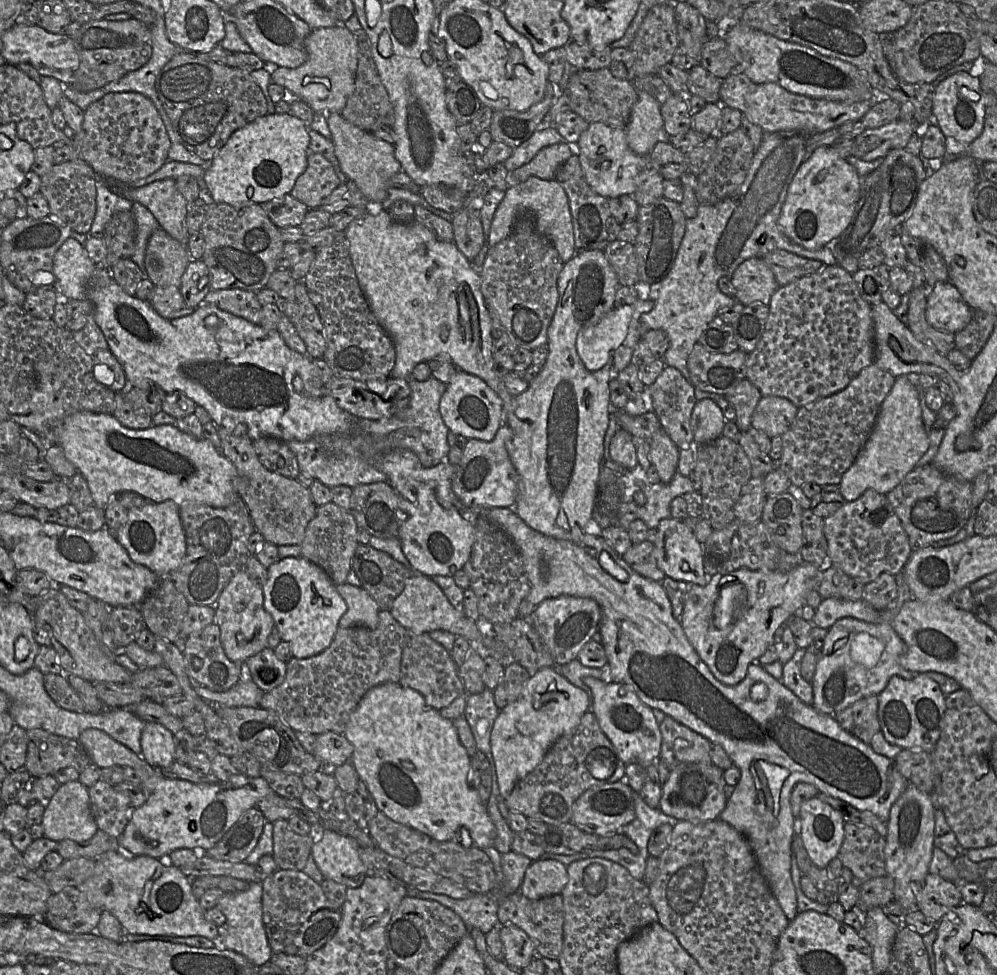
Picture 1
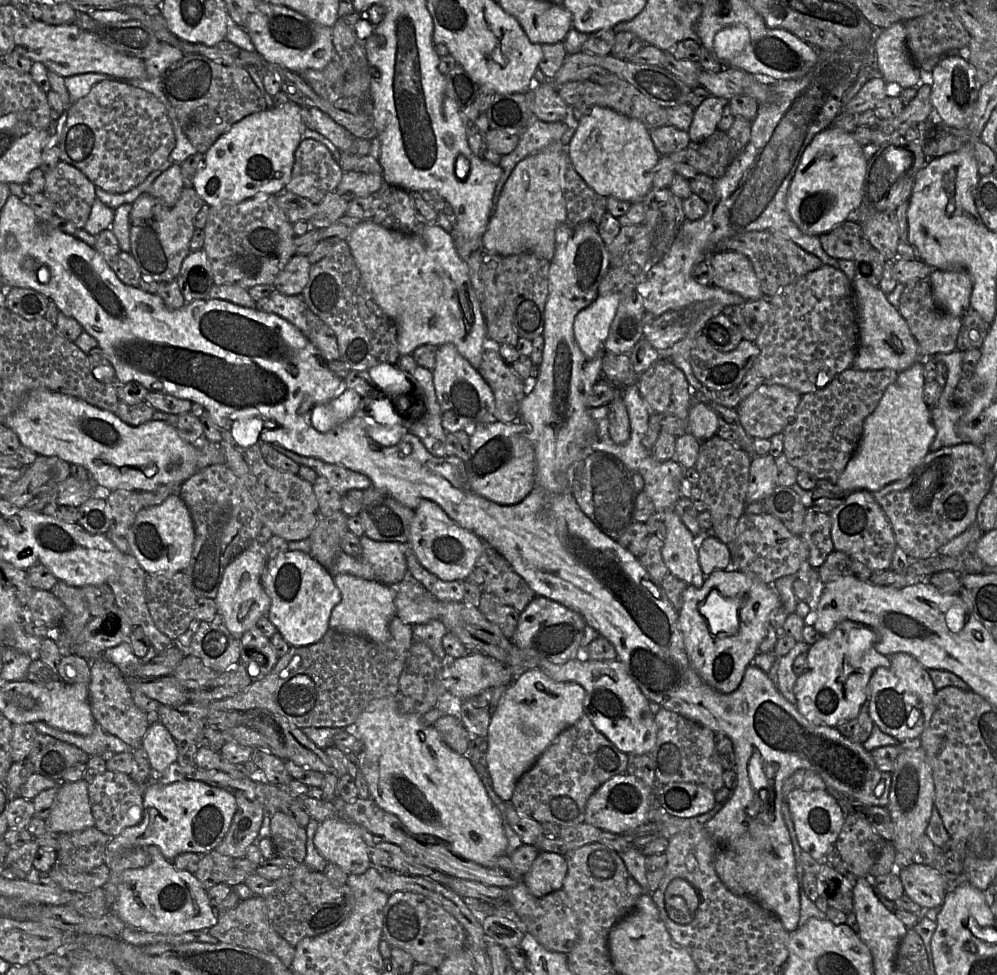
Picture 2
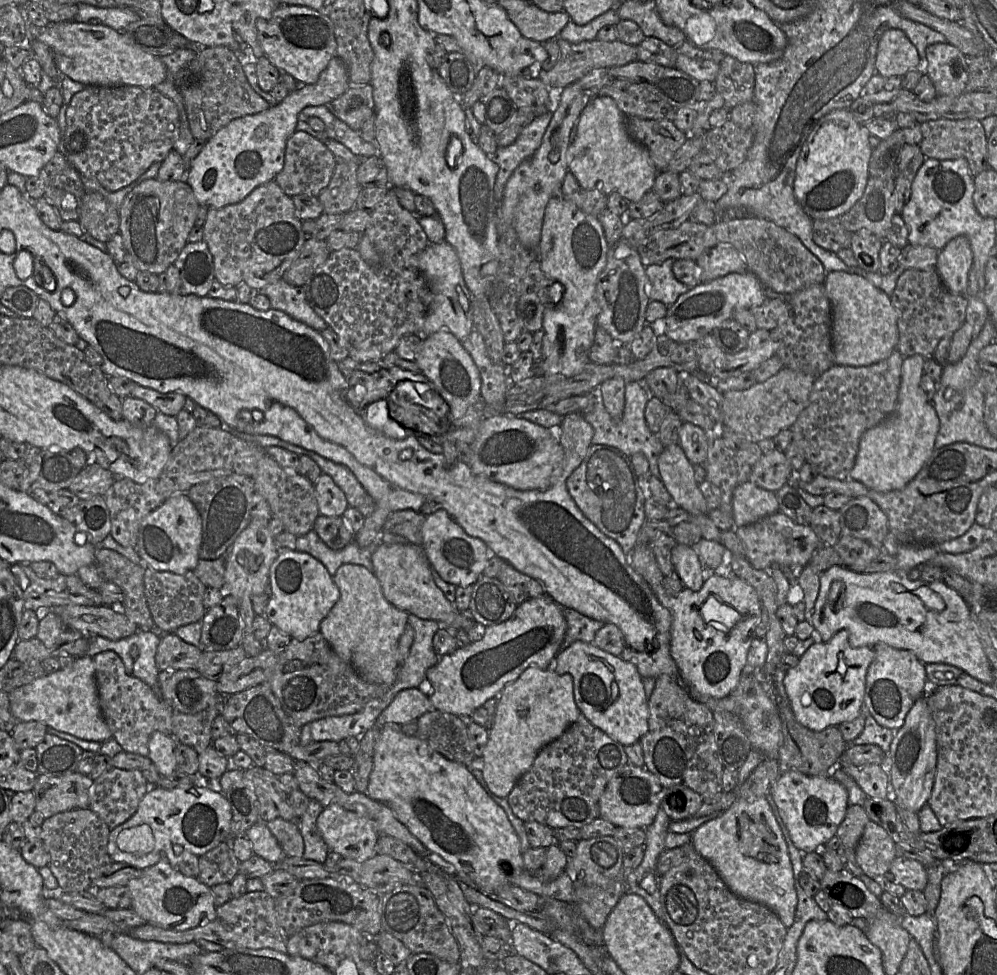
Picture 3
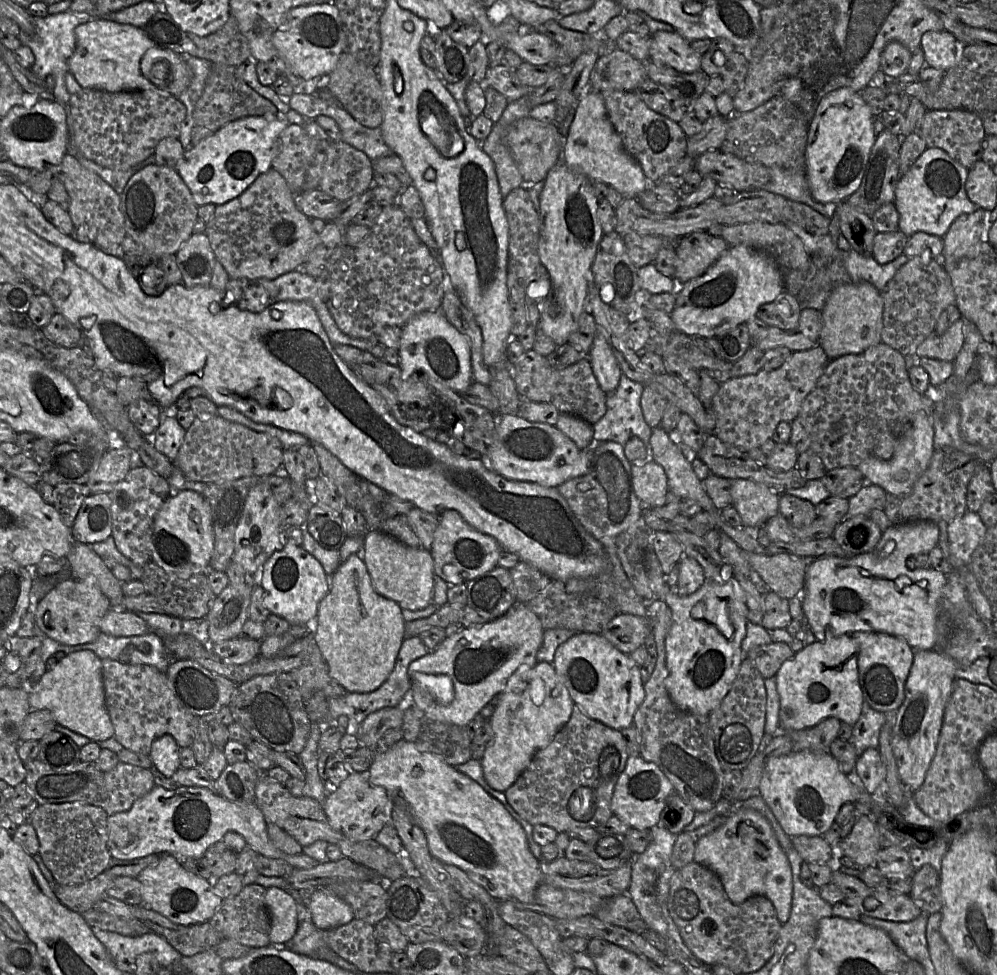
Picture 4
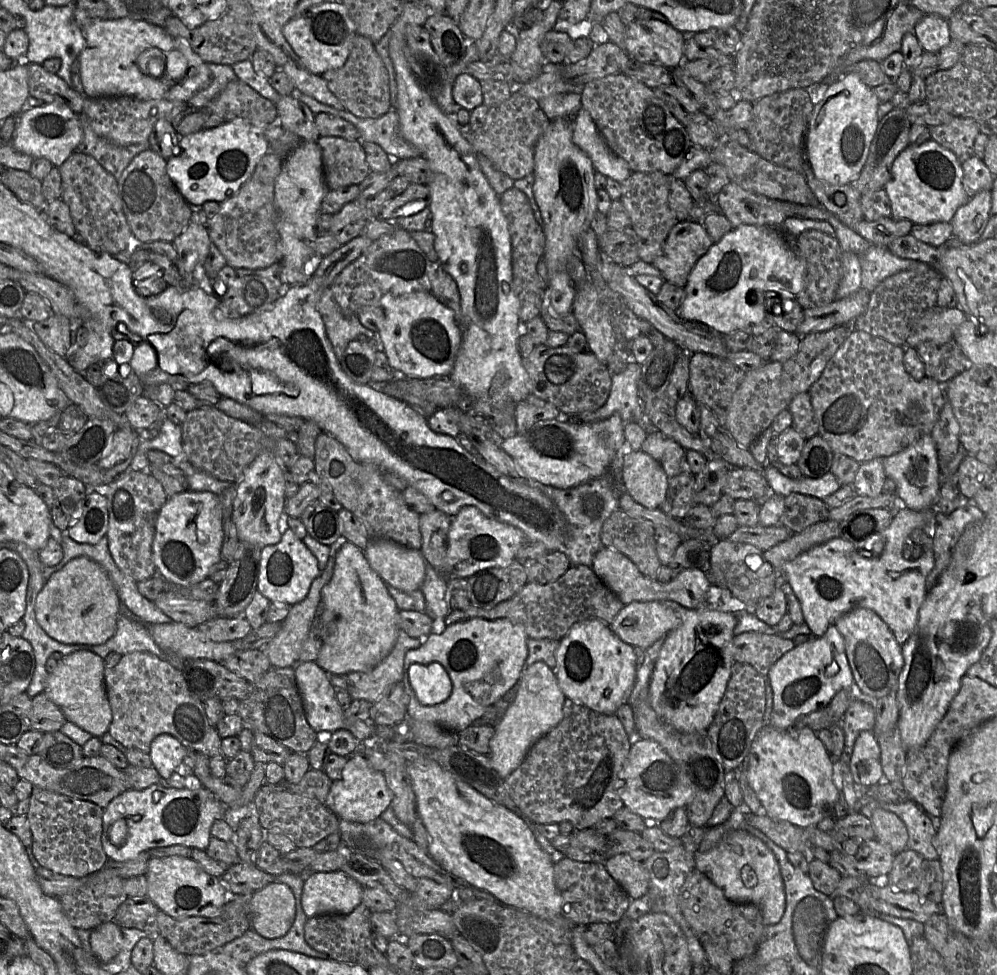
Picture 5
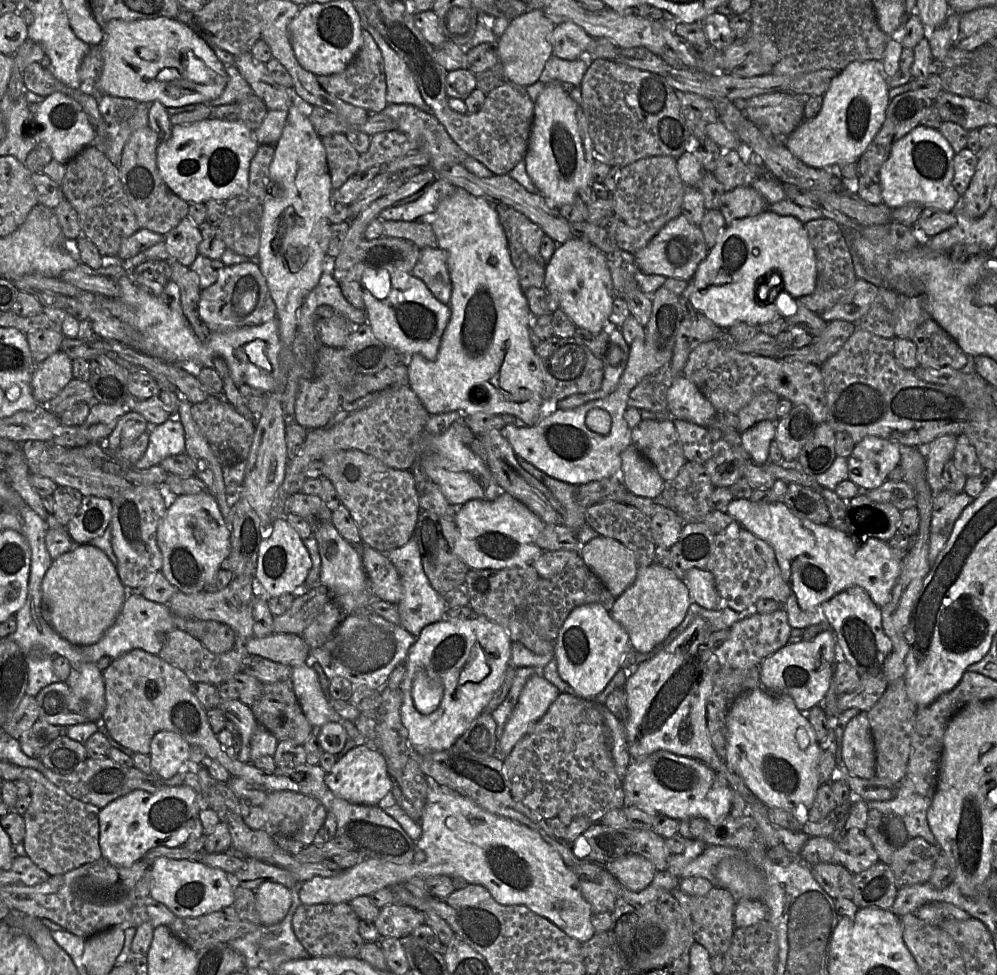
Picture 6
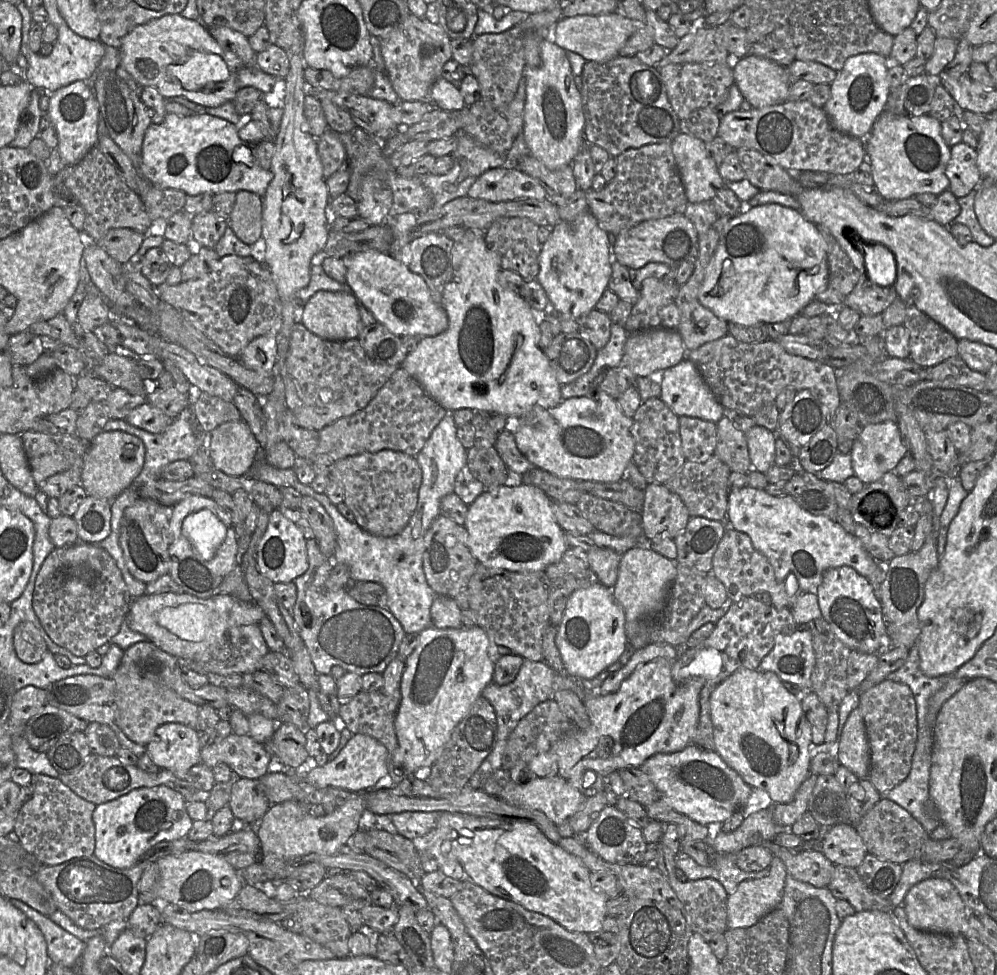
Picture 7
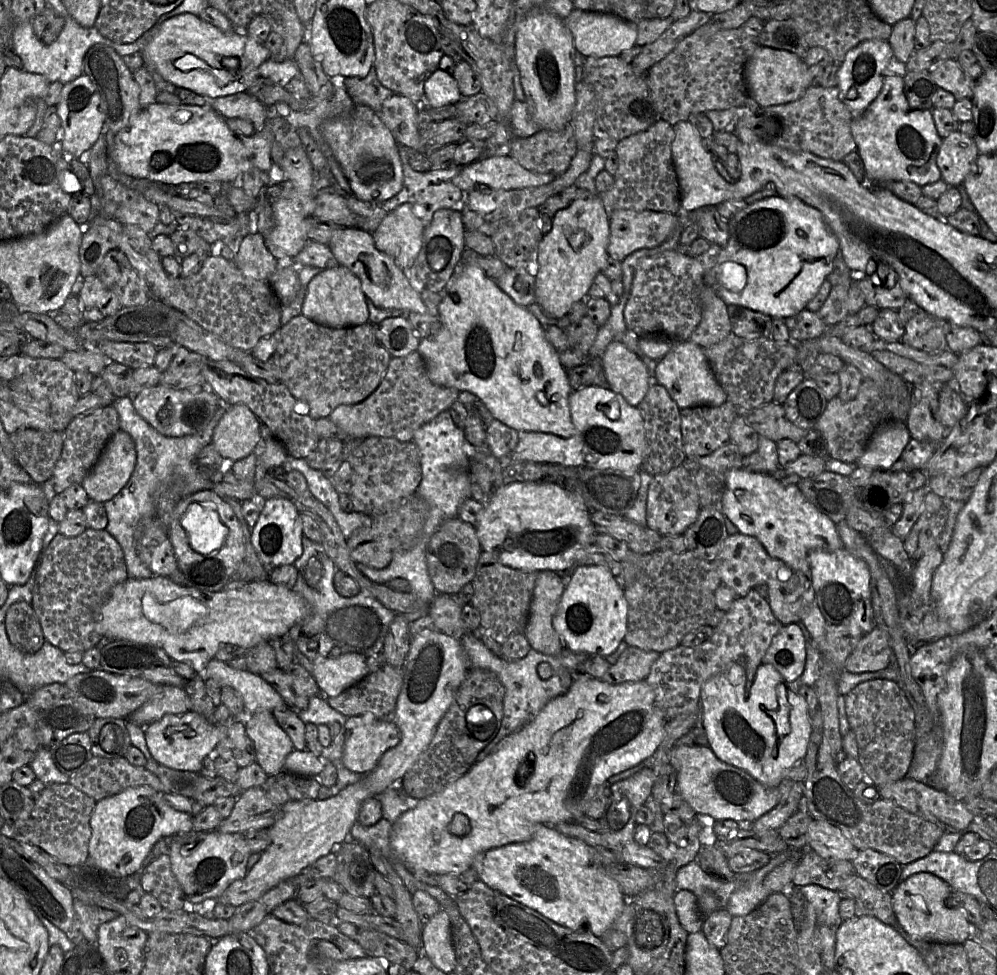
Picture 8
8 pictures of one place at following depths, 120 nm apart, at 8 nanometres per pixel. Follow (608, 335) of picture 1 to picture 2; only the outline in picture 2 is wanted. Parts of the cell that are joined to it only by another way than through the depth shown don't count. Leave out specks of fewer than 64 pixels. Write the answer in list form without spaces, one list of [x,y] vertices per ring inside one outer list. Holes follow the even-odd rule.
[[[618,294],[597,295],[574,321],[574,338],[586,358],[593,358],[608,337],[611,322],[620,302]]]

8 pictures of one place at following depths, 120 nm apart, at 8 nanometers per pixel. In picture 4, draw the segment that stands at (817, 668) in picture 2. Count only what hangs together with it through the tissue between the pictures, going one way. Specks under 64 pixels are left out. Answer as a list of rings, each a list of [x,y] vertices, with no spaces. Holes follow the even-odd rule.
[[[832,634],[832,637],[825,641],[816,640],[804,646],[786,660],[775,675],[780,698],[779,732],[811,728],[829,717],[835,717],[842,723],[854,726],[860,717],[864,702],[864,695],[859,682],[858,655],[859,645],[850,634]]]

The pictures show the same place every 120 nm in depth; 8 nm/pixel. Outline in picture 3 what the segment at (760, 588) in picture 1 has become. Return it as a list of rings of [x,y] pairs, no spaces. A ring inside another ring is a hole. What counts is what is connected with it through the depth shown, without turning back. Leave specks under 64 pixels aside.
[[[638,543],[630,555],[630,563],[635,571],[648,583],[659,602],[671,612],[670,651],[682,681],[701,695],[721,699],[729,695],[737,686],[741,673],[747,664],[747,654],[755,628],[761,615],[761,601],[755,589],[736,575],[722,576],[714,570],[703,570],[704,584],[698,591],[684,587],[677,595],[671,595],[664,586],[662,574],[649,543]]]

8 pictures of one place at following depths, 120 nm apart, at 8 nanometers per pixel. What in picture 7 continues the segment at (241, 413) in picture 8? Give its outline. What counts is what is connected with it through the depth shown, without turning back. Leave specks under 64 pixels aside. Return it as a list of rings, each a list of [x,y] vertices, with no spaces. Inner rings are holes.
[[[242,419],[223,423],[209,434],[213,467],[226,475],[248,474],[261,456],[261,445]]]

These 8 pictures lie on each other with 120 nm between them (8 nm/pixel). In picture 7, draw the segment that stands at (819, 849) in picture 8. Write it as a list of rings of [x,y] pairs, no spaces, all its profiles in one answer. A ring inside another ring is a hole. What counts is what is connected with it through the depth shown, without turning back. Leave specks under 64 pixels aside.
[[[852,824],[830,827],[823,839],[821,850],[835,866],[857,869],[868,854],[867,848]]]

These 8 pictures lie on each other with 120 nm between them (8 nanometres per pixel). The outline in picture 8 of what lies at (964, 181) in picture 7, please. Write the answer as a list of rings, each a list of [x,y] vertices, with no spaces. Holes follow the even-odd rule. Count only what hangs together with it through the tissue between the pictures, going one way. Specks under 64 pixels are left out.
[[[960,130],[951,132],[942,139],[937,155],[937,166],[943,179],[950,187],[959,187],[974,170],[979,155],[973,137]]]

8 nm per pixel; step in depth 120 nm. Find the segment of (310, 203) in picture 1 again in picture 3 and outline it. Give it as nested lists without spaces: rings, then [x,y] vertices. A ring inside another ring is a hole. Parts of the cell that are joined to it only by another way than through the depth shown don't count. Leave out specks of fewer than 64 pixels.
[[[297,130],[287,141],[284,167],[276,175],[275,181],[290,197],[297,195],[318,197],[328,186],[336,164],[334,155],[322,141],[307,132]]]

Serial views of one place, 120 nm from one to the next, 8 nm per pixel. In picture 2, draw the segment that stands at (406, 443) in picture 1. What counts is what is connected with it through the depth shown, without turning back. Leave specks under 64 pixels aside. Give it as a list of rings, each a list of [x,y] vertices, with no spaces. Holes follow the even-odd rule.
[[[418,366],[411,374],[417,382],[416,406],[409,433],[419,438],[427,451],[435,457],[445,457],[446,431],[442,427],[441,409],[437,401],[432,371]]]

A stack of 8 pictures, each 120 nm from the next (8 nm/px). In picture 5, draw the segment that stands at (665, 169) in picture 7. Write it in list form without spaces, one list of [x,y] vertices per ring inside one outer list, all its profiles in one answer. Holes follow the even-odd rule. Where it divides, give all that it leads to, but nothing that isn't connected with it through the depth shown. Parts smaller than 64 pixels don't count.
[[[632,172],[621,183],[620,201],[631,220],[631,228],[637,235],[639,259],[653,263],[662,254],[664,243],[672,227],[678,222],[669,205],[671,176],[662,172]]]

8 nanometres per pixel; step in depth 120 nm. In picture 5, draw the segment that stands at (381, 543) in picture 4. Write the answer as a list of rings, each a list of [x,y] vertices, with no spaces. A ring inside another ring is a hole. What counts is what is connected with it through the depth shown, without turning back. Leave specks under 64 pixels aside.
[[[371,539],[363,550],[370,567],[386,583],[402,592],[420,590],[425,579],[426,560],[420,550],[388,539]]]

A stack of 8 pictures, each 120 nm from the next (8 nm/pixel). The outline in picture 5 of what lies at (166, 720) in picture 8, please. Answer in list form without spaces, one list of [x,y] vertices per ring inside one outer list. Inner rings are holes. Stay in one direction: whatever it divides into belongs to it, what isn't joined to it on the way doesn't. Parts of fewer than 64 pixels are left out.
[[[161,734],[151,742],[149,755],[152,767],[159,773],[160,777],[168,779],[174,772],[182,770],[186,753],[187,748],[175,737]]]

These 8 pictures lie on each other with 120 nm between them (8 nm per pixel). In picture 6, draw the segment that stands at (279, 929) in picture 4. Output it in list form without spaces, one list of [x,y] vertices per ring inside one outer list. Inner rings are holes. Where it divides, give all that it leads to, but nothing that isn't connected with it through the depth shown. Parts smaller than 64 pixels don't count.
[[[266,881],[255,890],[256,909],[264,926],[280,923],[292,904],[292,892],[286,886]]]

